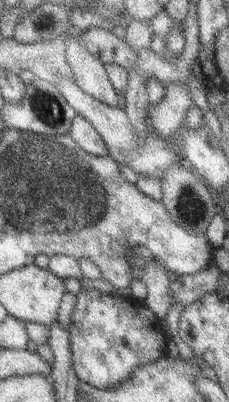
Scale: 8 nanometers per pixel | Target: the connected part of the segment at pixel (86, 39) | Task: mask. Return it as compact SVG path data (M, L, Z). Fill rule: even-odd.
M91 27L89 30L82 31L82 35L76 35L78 43L84 46L84 49L100 59L104 65L114 63L118 64L127 71L134 66L136 53L126 46L120 38L116 38L110 29L104 31L97 27Z

